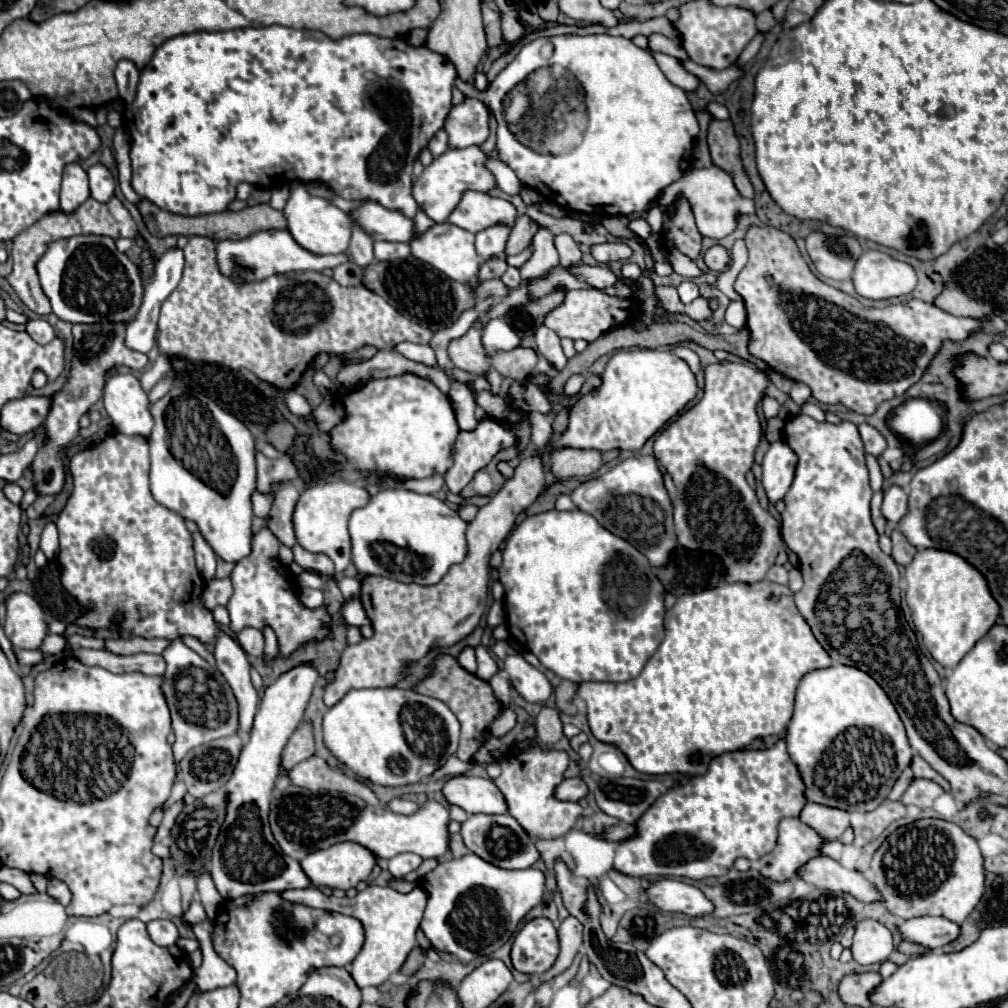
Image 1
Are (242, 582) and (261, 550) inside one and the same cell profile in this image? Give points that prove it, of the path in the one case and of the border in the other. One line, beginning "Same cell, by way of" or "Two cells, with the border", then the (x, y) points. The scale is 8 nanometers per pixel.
Same cell, by way of (251, 570)

